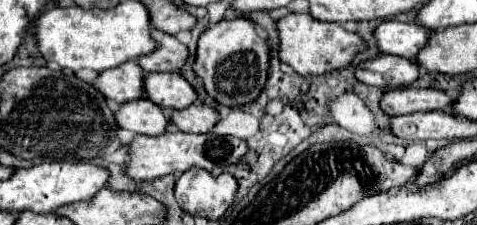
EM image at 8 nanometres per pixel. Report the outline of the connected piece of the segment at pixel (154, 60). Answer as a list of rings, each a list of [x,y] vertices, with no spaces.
[[[151,29],[151,37],[157,43],[155,53],[139,57],[141,69],[159,69],[159,71],[179,71],[187,59],[187,47],[179,43],[173,35],[167,35],[159,29]]]

